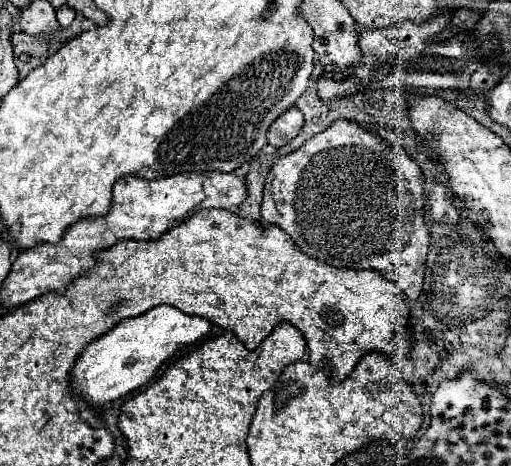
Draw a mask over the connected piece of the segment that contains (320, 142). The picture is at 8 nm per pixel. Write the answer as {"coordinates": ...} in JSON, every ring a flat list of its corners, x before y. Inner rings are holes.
{"coordinates":[[336,121,334,125,330,125,330,129,318,133,318,137,312,137,310,141,306,141,300,149,296,149,294,153,280,157,274,167,270,169,268,177,266,177,266,185,264,185,264,199,262,199,262,225,278,225,280,229,284,229,290,237,294,237,294,243,300,247,300,251,308,253,310,257,318,259,318,261,326,261,332,267,348,267,348,269,374,269,386,275,386,279,390,279,392,283,398,285,398,289,402,289,410,299,418,299,420,291,422,291,422,279,424,279,424,263,426,263,426,253,428,253,428,227,424,221,424,179,422,179,422,171,420,167,408,157,408,153,402,147,392,147,386,141,378,139,376,135,368,133,366,129,358,127,356,123,348,123,348,121]]}

